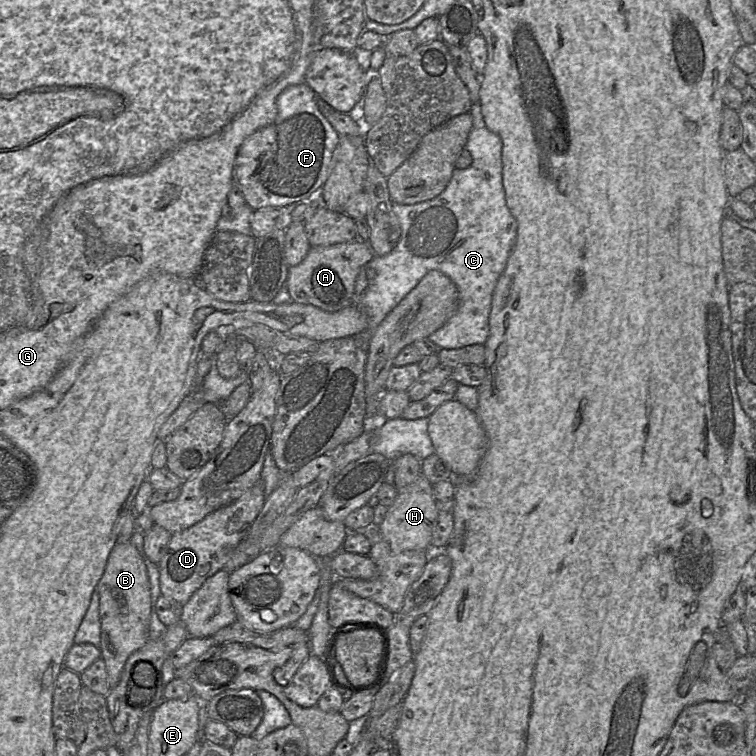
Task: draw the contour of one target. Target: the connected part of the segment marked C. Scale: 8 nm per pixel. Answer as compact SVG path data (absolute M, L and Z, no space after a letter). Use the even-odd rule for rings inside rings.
M472 103L471 110L469 113L472 116L472 129L469 133L465 149L472 156L472 164L466 169L455 168L452 173L451 179L447 184L446 188L443 192L441 192L437 197L426 200L423 202L419 202L412 205L402 205L393 203L392 209L396 214L400 227L401 227L401 236L400 239L395 246L395 248L385 256L374 256L372 260L370 260L367 264L363 265L362 268L372 268L376 271L376 277L372 280L369 280L369 284L367 289L360 295L358 295L355 299L355 304L358 308L366 315L368 326L365 331L366 336L366 348L368 351L368 341L370 340L370 336L376 327L383 321L383 319L400 303L400 301L414 288L417 286L419 281L426 275L430 270L438 270L445 274L450 280L455 284L458 290L458 308L455 314L438 330L433 332L428 339L432 341L435 345L437 345L440 349L456 349L462 348L469 345L484 344L489 336L489 315L491 311L491 303L492 303L492 295L493 291L496 287L497 281L506 268L508 258L513 250L515 245L515 241L517 239L517 222L514 216L511 214L505 198L505 191L503 187L503 179L502 179L502 140L496 133L489 130L485 124L480 103Z

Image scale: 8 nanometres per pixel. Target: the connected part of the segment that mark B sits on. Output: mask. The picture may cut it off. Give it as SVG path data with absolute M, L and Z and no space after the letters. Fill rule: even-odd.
M131 541L115 543L112 548L97 590L101 624L101 658L105 662L107 683L113 688L119 682L127 658L149 639L151 595L147 568Z

